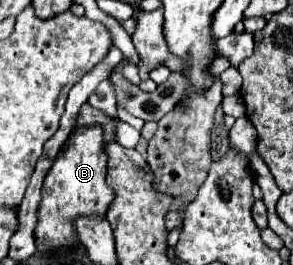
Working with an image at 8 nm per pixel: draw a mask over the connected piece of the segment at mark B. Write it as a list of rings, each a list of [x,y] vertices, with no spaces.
[[[89,125],[75,129],[43,181],[43,201],[39,205],[39,221],[35,229],[37,249],[67,249],[77,243],[77,233],[73,233],[75,217],[107,211],[113,201],[113,191],[105,185],[105,167],[103,127]]]

